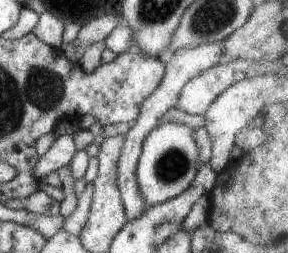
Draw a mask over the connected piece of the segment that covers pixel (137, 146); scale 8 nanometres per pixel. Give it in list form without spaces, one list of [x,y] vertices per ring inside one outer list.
[[[222,40],[205,42],[192,47],[180,47],[171,55],[163,58],[165,73],[163,74],[162,80],[158,87],[152,91],[148,99],[142,103],[139,117],[130,124],[130,129],[128,129],[128,132],[123,137],[123,145],[117,160],[117,189],[121,196],[126,222],[140,218],[140,215],[143,215],[146,209],[150,207],[144,202],[135,179],[135,167],[146,135],[148,135],[154,127],[159,125],[160,119],[162,119],[161,116],[167,110],[176,107],[175,104],[179,92],[189,80],[192,80],[195,76],[198,76],[210,67],[217,65],[217,62],[222,56],[223,46],[224,43]]]

